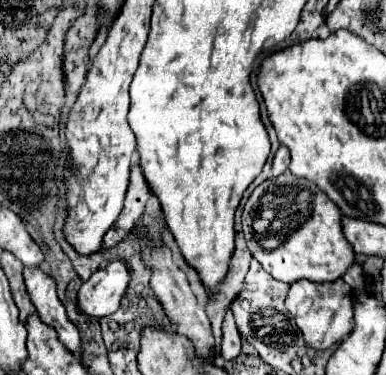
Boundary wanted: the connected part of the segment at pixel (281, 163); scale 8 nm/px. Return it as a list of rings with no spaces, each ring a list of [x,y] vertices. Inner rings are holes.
[[[281,145],[281,147],[277,149],[275,157],[273,157],[273,175],[275,175],[275,177],[281,175],[287,167],[289,167],[289,151],[287,151],[287,147]]]

